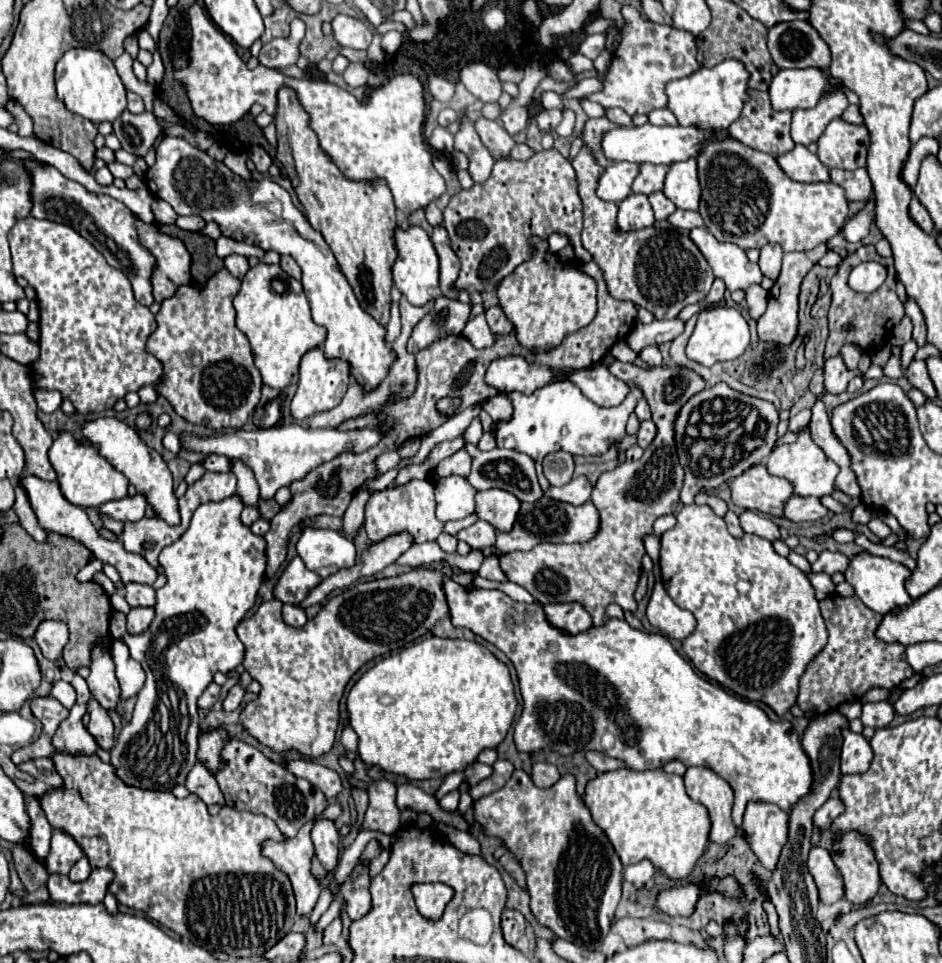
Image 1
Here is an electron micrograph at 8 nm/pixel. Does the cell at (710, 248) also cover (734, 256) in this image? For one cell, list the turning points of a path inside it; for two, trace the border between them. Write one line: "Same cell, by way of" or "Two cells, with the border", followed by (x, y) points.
Same cell, by way of (722, 252)

